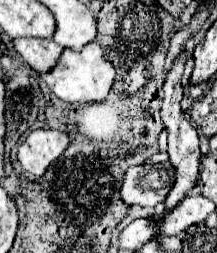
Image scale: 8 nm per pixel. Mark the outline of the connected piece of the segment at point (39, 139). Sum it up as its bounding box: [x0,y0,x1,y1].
[18,130,68,176]

